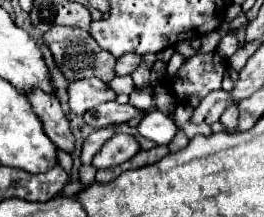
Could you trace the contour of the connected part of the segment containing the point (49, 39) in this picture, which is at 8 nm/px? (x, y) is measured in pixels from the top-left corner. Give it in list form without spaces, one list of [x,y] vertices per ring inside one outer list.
[[[52,27],[50,31],[44,33],[42,39],[48,45],[48,49],[52,51],[58,69],[62,71],[62,75],[68,81],[98,77],[98,79],[108,83],[108,81],[112,81],[116,77],[116,73],[114,73],[116,59],[108,51],[104,51],[86,31],[80,31],[78,27]]]

